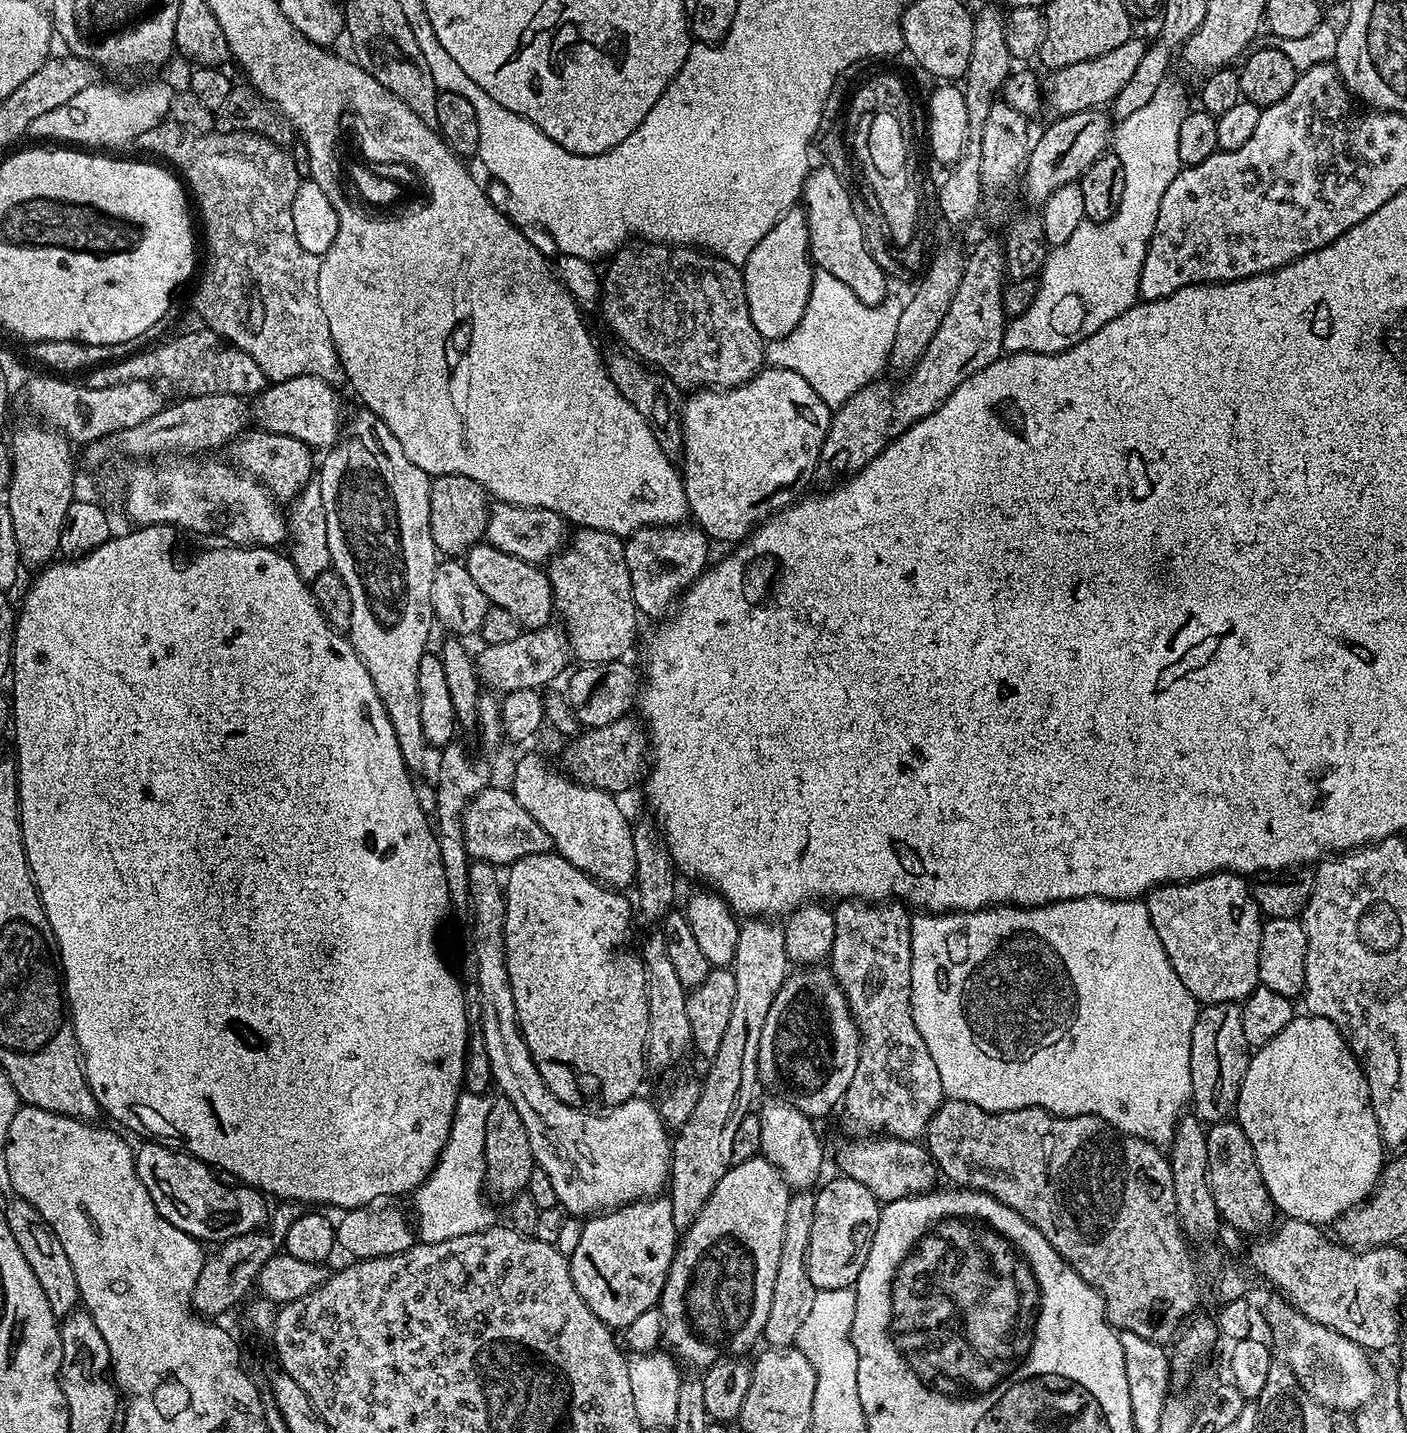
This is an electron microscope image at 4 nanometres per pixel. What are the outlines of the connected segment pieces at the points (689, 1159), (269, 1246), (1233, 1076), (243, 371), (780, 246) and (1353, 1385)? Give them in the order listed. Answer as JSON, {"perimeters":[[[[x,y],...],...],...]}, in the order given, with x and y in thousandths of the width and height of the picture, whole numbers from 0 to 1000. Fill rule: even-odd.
{"perimeters":[[[[532,641],[527,644],[525,649],[525,663],[523,670],[519,673],[522,680],[522,705],[519,705],[519,713],[516,716],[516,722],[513,724],[513,730],[510,730],[510,736],[505,738],[503,752],[500,752],[498,766],[493,772],[493,777],[488,784],[483,785],[478,796],[478,817],[476,819],[476,837],[479,856],[481,860],[485,861],[499,843],[507,833],[507,828],[513,825],[513,819],[520,815],[520,803],[522,799],[522,791],[527,784],[527,780],[535,773],[534,764],[539,760],[539,727],[542,727],[542,716],[544,716],[544,708],[547,708],[547,702],[550,702],[550,696],[553,696],[553,691],[556,691],[560,683],[561,671],[559,666],[559,655],[557,647],[549,641]]],[[[199,839],[193,844],[189,858],[172,861],[166,865],[158,866],[154,874],[149,876],[141,890],[139,900],[136,904],[136,912],[146,920],[154,920],[156,916],[162,916],[176,901],[180,901],[183,889],[192,878],[197,876],[203,864],[203,858],[212,853],[215,843],[210,839]]],[[[881,700],[856,701],[850,708],[849,722],[846,724],[846,770],[849,778],[859,785],[872,782],[876,778],[883,752],[887,746],[888,732],[883,719],[881,705]]],[[[150,230],[145,232],[131,232],[112,243],[103,242],[92,250],[80,254],[73,254],[72,257],[62,260],[61,267],[67,272],[75,272],[75,269],[87,269],[90,267],[107,267],[113,269],[114,265],[123,268],[131,276],[146,276],[146,275],[163,275],[171,278],[181,278],[190,270],[190,261],[171,243],[158,237]]],[[[571,144],[562,145],[533,174],[533,177],[529,181],[527,185],[529,191],[529,199],[530,200],[530,211],[533,214],[533,225],[536,225],[536,230],[544,239],[559,236],[567,225],[570,225],[570,219],[573,219],[573,211],[576,211],[576,202],[577,202],[577,193],[579,192],[579,185],[574,172],[574,152]]],[[[906,906],[902,909],[898,916],[898,921],[904,929],[903,937],[909,946],[910,943],[913,946],[916,955],[915,957],[932,976],[933,980],[938,982],[939,980],[941,984],[947,987],[963,987],[976,979],[977,974],[975,973],[978,971],[978,957],[975,955],[974,949],[976,947],[970,941],[959,936],[959,934],[928,920],[915,907]]]]}

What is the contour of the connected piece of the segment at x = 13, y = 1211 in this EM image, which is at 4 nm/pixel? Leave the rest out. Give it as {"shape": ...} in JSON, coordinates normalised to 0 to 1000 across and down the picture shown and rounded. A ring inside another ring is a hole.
{"shape":[[[9,836],[6,841],[2,841],[4,847],[4,856],[7,856],[7,861],[10,861],[10,867],[16,872],[16,878],[24,886],[24,892],[27,892],[27,897],[30,897],[30,903],[33,903],[33,909],[36,909],[36,914],[41,920],[45,920],[55,915],[57,910],[55,892],[53,892],[53,883],[50,883],[50,878],[47,878],[47,872],[44,872],[44,867],[36,858],[36,856],[21,842],[21,839],[14,836]]]}

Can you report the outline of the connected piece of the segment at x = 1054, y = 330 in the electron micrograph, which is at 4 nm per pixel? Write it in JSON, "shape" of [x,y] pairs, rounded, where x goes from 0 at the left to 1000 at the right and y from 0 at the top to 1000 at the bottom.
{"shape":[[[831,54],[823,60],[820,68],[814,71],[806,80],[795,84],[792,89],[792,105],[797,113],[797,121],[800,121],[800,130],[797,130],[797,141],[795,147],[787,154],[771,155],[760,163],[758,169],[750,171],[742,181],[742,186],[738,191],[736,207],[735,211],[725,221],[720,221],[714,225],[712,241],[714,246],[737,246],[749,247],[757,246],[767,237],[775,236],[786,225],[795,222],[808,211],[810,205],[810,192],[812,183],[814,183],[814,174],[823,155],[823,144],[826,144],[826,135],[829,135],[832,127],[840,117],[837,110],[837,88],[840,82],[846,77],[846,73],[842,68],[842,61],[835,54]]]}

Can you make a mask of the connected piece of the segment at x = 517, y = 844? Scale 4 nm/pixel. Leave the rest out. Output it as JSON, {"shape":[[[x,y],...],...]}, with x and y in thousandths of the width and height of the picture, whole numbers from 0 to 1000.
{"shape":[[[345,548],[333,560],[333,565],[330,567],[329,578],[330,592],[338,602],[363,604],[375,597],[393,594],[391,582],[388,582],[388,579],[382,576],[382,571],[379,571],[360,549]]]}

